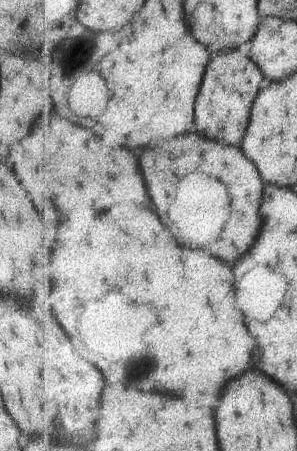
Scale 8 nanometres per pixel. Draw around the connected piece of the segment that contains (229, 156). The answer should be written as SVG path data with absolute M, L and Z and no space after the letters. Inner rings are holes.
M195 133L179 135L179 137L171 139L171 143L163 141L155 149L147 149L141 157L141 169L143 169L145 181L147 181L147 189L151 193L151 199L155 203L155 207L157 207L157 213L159 213L159 217L165 225L169 221L167 219L167 207L177 197L179 181L183 177L187 177L189 173L197 171L199 165L201 165L203 173L207 173L209 177L217 177L219 181L223 181L229 187L231 207L233 207L231 219L225 223L221 237L213 245L197 247L197 245L189 243L181 233L179 235L182 240L177 242L187 247L187 249L209 250L213 257L223 257L223 261L235 263L241 255L245 255L255 245L255 241L261 233L261 225L263 225L261 199L263 199L265 183L263 183L255 163L251 159L247 159L239 147L229 147L229 145L223 145L223 143L217 143L217 141L209 141L209 139L203 139Z

